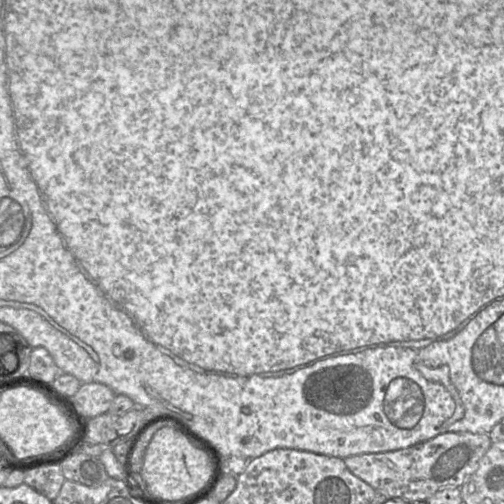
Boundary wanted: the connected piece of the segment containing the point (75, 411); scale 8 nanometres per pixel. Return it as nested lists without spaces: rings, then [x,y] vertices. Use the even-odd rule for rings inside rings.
[[[101,383],[81,384],[77,392],[68,397],[67,403],[73,416],[80,422],[106,413],[116,394]]]

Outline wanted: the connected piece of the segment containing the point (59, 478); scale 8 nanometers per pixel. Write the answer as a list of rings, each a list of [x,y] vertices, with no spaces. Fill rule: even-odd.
[[[44,465],[25,471],[23,483],[53,501],[64,481],[60,465]]]

